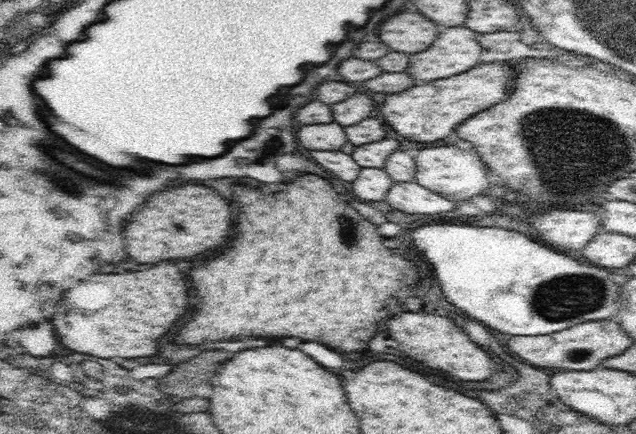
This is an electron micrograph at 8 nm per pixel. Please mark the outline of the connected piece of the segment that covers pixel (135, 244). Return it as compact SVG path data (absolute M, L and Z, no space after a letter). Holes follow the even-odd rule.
M178 186L176 192L170 192L170 196L154 200L150 206L142 206L132 214L134 222L126 222L124 232L124 246L126 252L136 258L140 264L158 264L160 260L168 258L186 258L200 256L204 250L214 250L226 242L226 236L230 236L232 230L232 212L226 200L212 188L206 186ZM186 224L192 230L172 230L174 226Z

